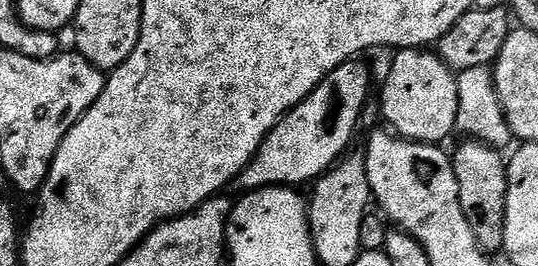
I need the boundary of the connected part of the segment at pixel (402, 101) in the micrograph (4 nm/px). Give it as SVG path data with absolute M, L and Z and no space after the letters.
M402 48L394 56L389 77L381 88L381 112L390 124L386 125L404 139L440 145L457 127L458 77L433 50Z

